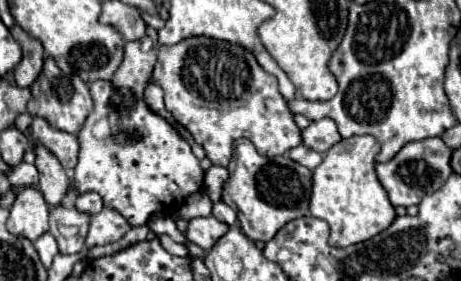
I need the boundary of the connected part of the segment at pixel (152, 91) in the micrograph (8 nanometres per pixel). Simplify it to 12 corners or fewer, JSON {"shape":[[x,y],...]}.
{"shape":[[152,81],[144,91],[144,101],[154,113],[170,119],[164,107],[164,93]]}

